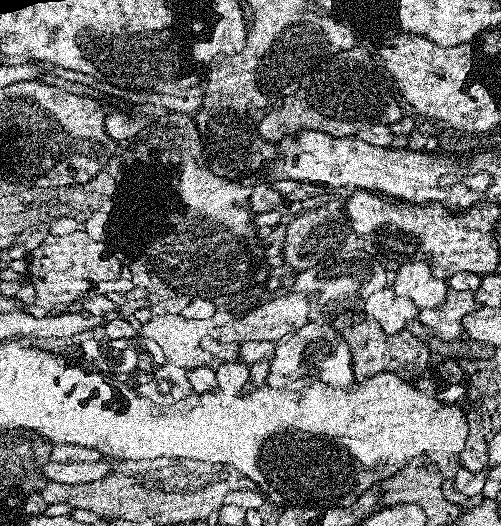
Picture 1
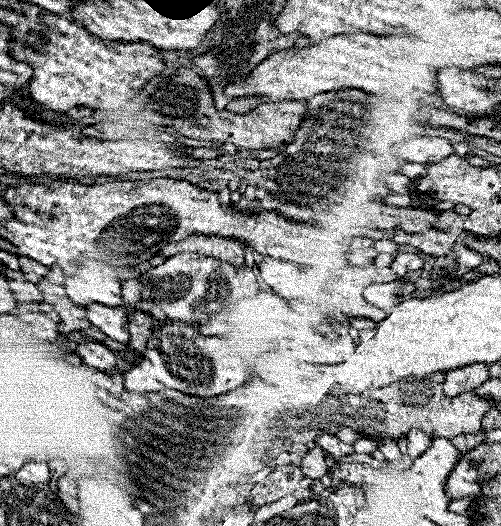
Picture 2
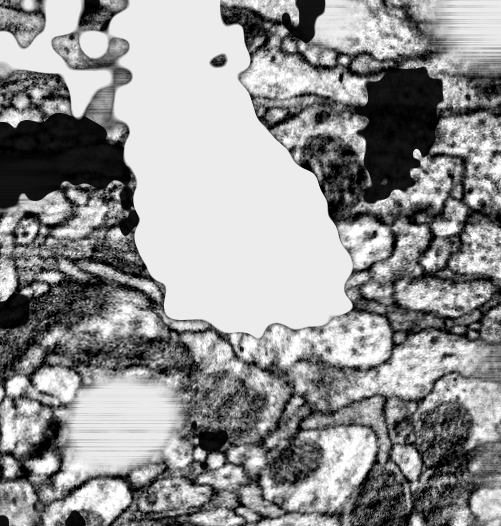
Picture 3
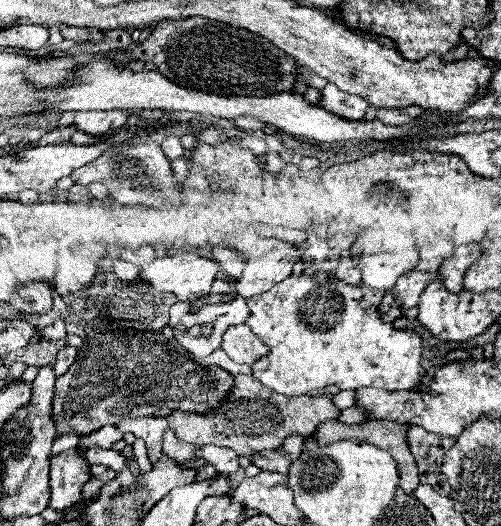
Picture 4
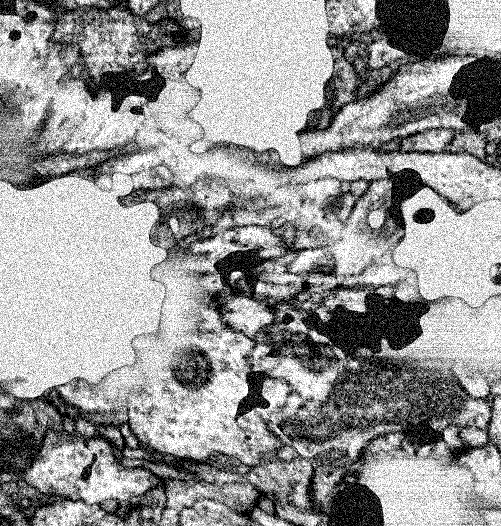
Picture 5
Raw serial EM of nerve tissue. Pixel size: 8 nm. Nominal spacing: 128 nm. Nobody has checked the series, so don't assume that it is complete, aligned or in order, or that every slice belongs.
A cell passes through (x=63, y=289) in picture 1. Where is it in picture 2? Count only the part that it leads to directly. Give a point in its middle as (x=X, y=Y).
(x=484, y=188)

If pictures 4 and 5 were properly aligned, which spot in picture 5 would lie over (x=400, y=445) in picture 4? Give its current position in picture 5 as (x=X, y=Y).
(x=162, y=504)

